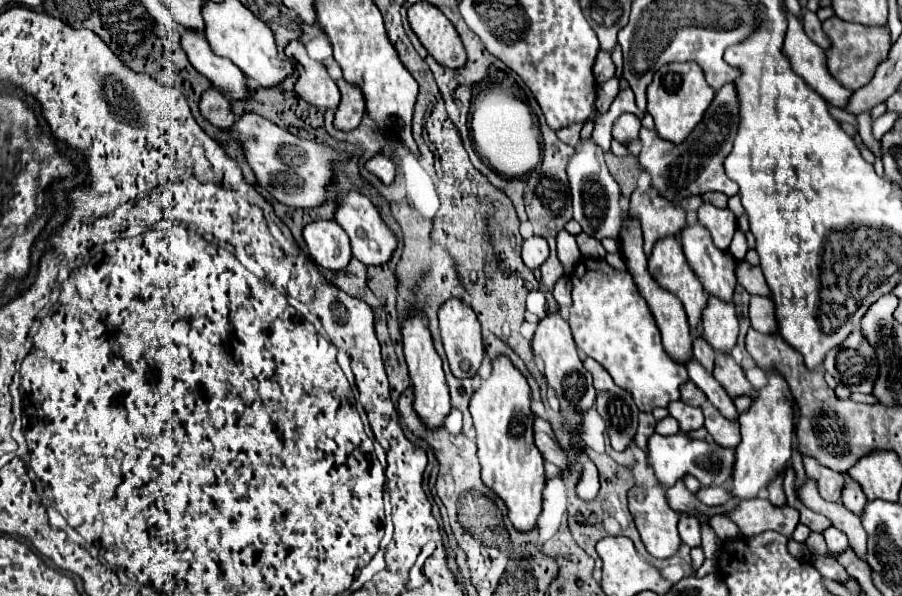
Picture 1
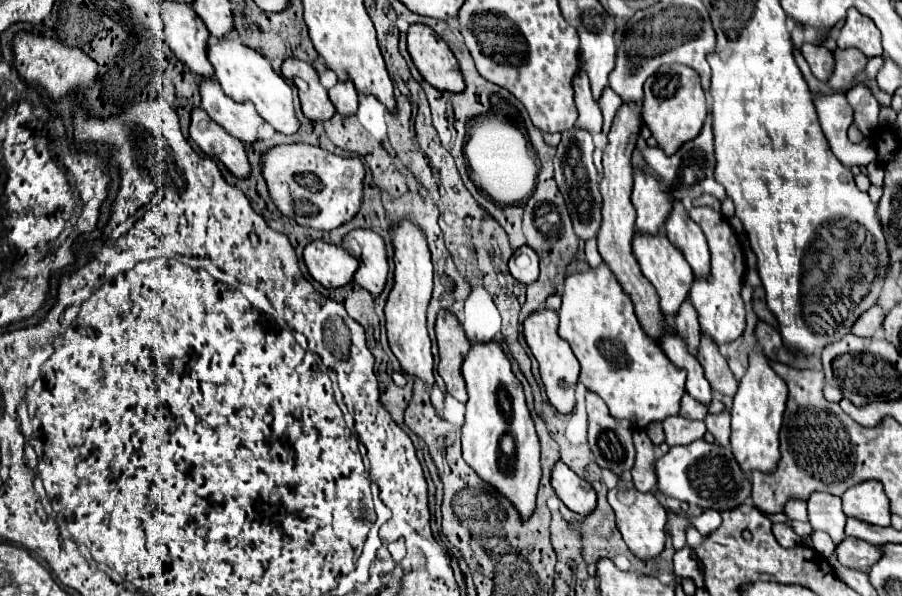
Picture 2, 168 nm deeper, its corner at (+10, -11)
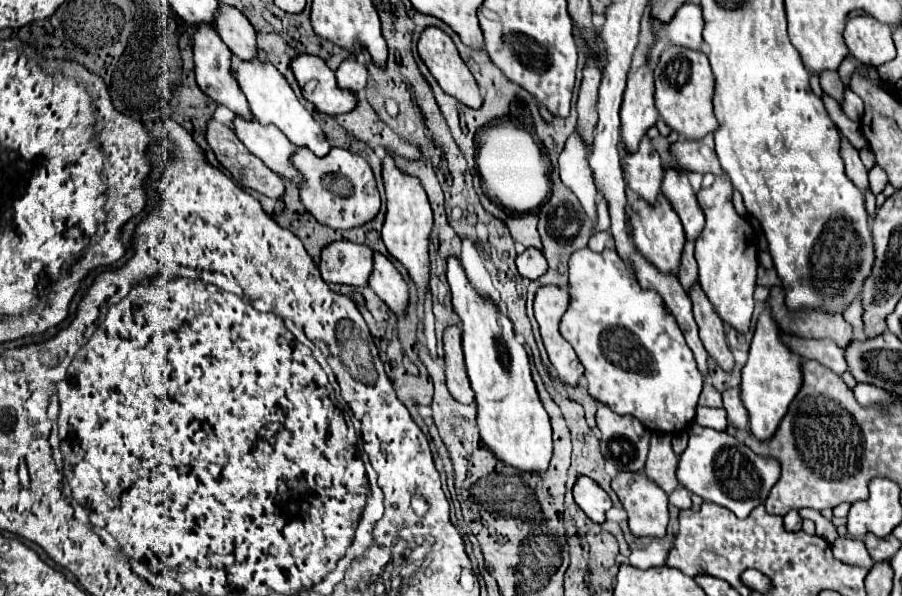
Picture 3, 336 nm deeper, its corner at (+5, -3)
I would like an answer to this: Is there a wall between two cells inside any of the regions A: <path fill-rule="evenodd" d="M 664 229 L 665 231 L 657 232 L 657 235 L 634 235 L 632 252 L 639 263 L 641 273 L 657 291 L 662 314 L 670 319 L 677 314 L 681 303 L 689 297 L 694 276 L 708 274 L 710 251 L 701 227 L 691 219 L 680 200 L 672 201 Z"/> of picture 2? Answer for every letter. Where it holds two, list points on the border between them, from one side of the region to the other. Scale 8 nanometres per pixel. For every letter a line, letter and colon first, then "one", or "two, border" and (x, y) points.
A: two, border (665, 231), (668, 239), (682, 253), (694, 275)

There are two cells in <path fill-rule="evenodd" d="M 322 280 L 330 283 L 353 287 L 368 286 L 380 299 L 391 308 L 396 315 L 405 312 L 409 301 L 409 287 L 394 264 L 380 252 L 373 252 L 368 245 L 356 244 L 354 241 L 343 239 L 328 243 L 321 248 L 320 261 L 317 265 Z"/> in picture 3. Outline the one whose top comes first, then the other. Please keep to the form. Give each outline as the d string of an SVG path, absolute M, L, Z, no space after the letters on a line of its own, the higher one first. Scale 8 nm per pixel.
M338 239L321 248L317 267L329 285L366 286L373 269L373 250L365 244Z
M373 252L373 269L367 286L391 308L396 315L405 312L409 287L394 264L380 252Z

